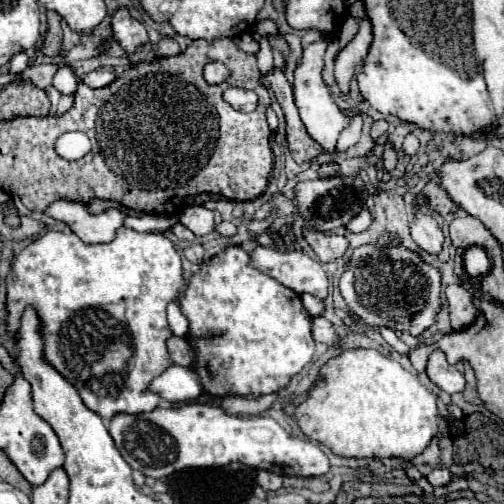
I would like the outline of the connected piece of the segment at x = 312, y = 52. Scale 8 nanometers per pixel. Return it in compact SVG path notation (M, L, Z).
M324 35L320 37L316 43L310 43L308 47L304 47L304 55L302 55L302 61L298 65L298 69L294 71L294 101L296 101L296 107L300 111L300 119L302 123L306 125L306 131L308 135L320 143L320 147L334 155L336 151L336 141L338 141L338 135L340 131L348 125L348 119L340 113L340 107L334 103L334 99L330 97L328 89L326 89L326 83L322 79L322 65L324 65L324 51L330 43L332 35Z

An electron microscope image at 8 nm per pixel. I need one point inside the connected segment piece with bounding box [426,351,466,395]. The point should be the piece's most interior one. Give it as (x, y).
(447, 377)

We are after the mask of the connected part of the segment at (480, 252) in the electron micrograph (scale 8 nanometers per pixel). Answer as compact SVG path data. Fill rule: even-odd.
M472 246L466 249L464 253L464 269L470 277L480 277L488 273L488 257L484 253L484 249L478 246Z

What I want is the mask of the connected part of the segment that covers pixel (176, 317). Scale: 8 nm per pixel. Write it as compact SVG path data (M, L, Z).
M176 301L168 305L168 323L170 323L170 329L172 329L174 335L178 335L178 337L188 335L190 321L186 319L186 315L182 313L182 309L180 309L180 305Z

